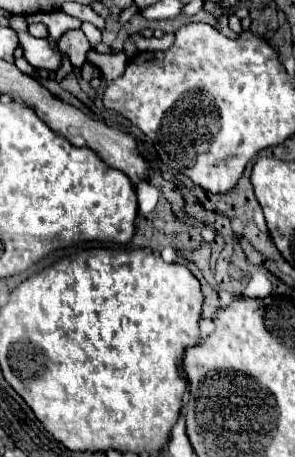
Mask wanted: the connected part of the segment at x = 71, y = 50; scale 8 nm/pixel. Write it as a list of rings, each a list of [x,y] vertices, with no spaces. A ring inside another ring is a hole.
[[[70,30],[70,32],[66,32],[58,40],[58,46],[62,48],[62,52],[70,58],[70,62],[76,68],[82,68],[82,64],[86,62],[86,52],[90,50],[90,42],[88,42],[88,38],[84,36],[82,30]]]

